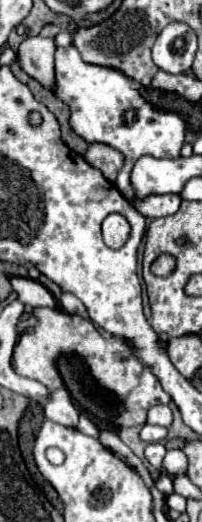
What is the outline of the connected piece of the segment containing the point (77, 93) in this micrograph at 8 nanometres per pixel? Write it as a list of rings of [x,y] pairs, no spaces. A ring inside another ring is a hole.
[[[73,45],[57,47],[55,51],[53,95],[71,107],[69,123],[79,137],[83,137],[87,143],[105,143],[125,155],[125,165],[118,173],[115,187],[129,199],[129,203],[143,217],[157,219],[157,217],[167,217],[177,213],[181,205],[179,195],[147,195],[139,199],[135,197],[135,189],[131,185],[131,169],[139,157],[143,155],[161,157],[161,159],[179,157],[185,139],[185,123],[177,113],[165,113],[153,109],[139,95],[139,91],[131,87],[131,79],[123,77],[119,71],[83,63],[79,51]]]

